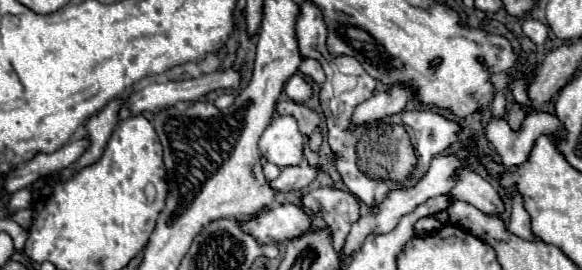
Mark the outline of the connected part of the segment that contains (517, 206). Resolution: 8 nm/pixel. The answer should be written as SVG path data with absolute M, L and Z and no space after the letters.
M516 191L512 197L510 197L510 221L508 221L508 231L516 237L522 237L526 241L538 241L538 237L532 233L532 227L530 227L532 219L530 219L530 213L524 209L524 201L522 201L522 195Z

